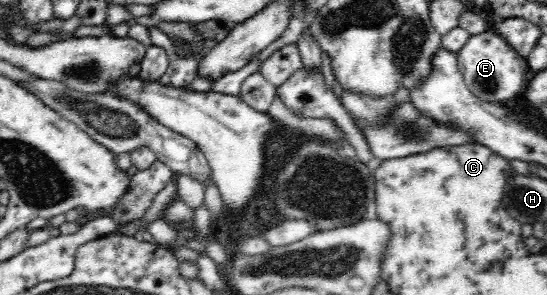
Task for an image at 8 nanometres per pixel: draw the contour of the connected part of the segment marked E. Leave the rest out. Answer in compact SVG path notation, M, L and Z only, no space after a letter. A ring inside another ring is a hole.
M488 28L481 34L472 35L456 56L458 68L464 76L464 84L480 100L504 104L510 98L519 98L523 95L529 79L528 64L502 36L493 30Z

